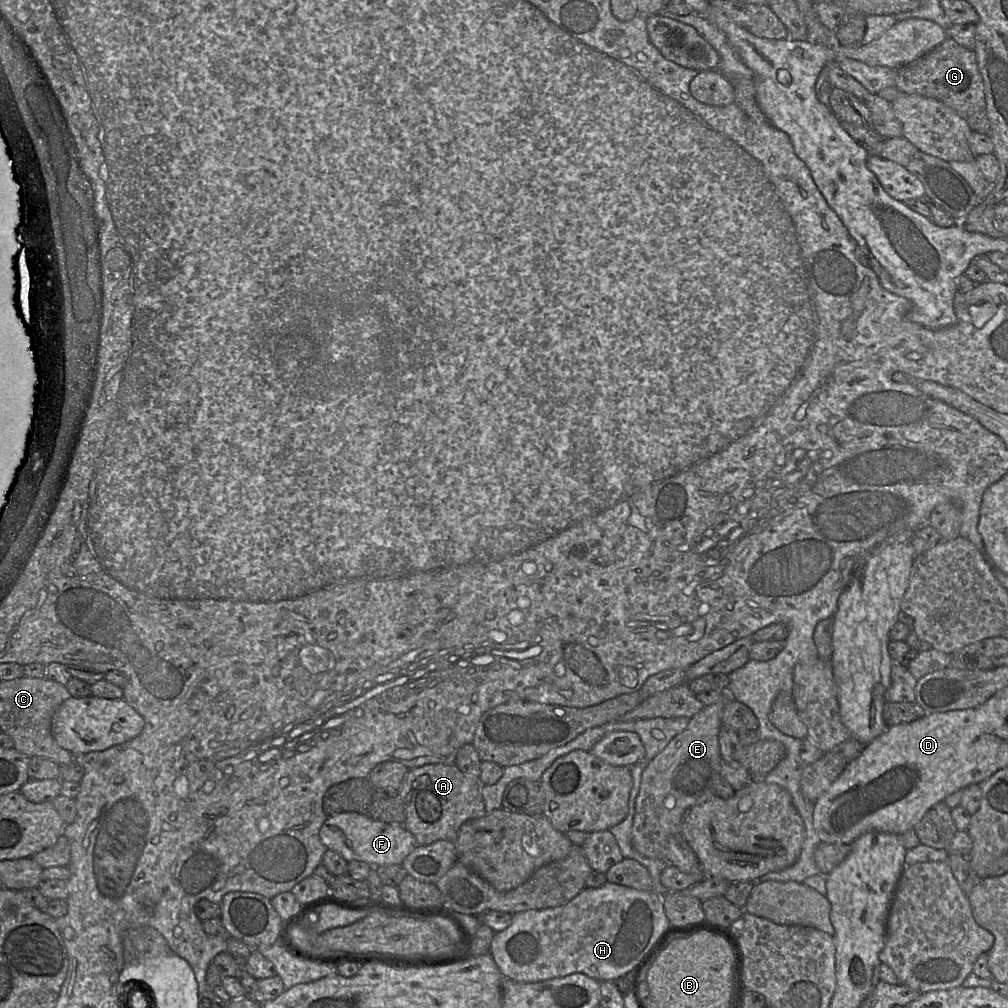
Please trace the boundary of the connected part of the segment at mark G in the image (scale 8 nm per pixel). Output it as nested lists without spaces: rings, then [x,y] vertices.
[[[947,37],[934,50],[898,68],[895,87],[904,94],[920,95],[942,102],[963,118],[972,131],[989,135],[984,84],[976,54],[973,49],[959,45],[952,38]]]

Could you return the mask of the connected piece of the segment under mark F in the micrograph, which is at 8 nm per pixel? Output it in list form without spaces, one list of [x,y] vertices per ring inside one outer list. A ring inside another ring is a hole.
[[[343,812],[330,815],[319,832],[321,842],[337,852],[347,862],[366,862],[371,867],[400,865],[418,845],[416,838],[403,824],[385,823],[357,812]]]

